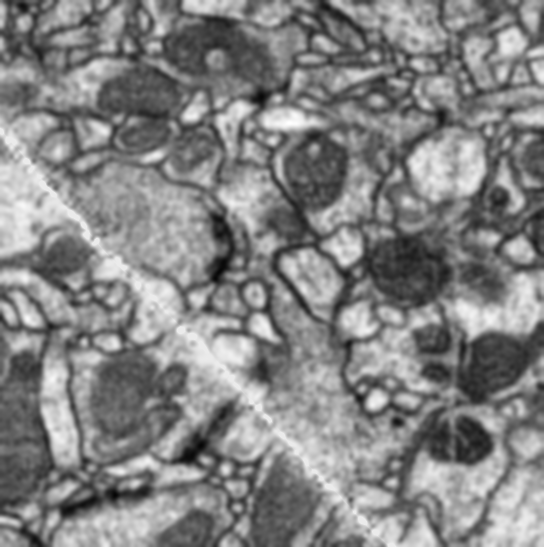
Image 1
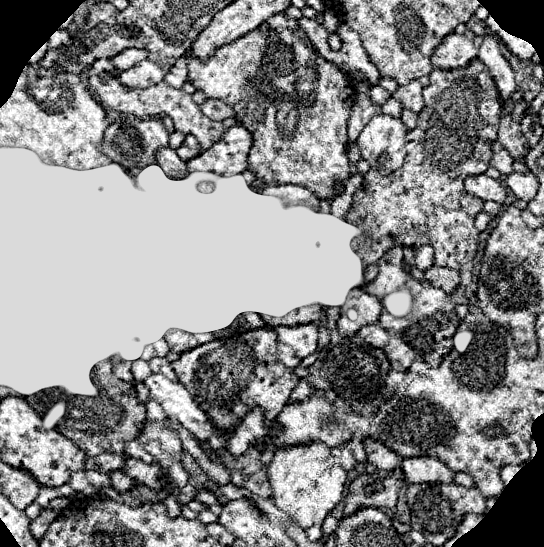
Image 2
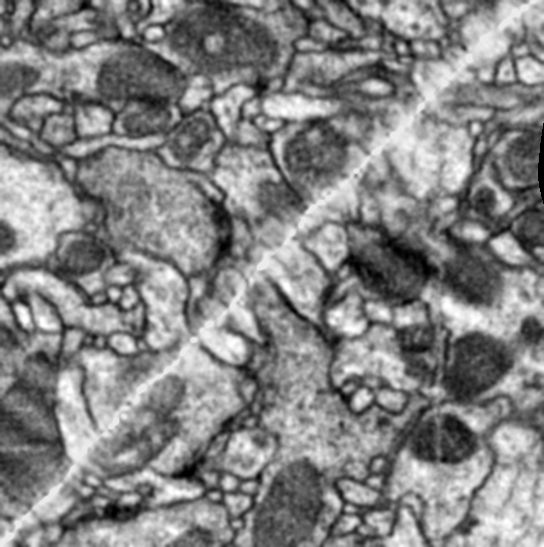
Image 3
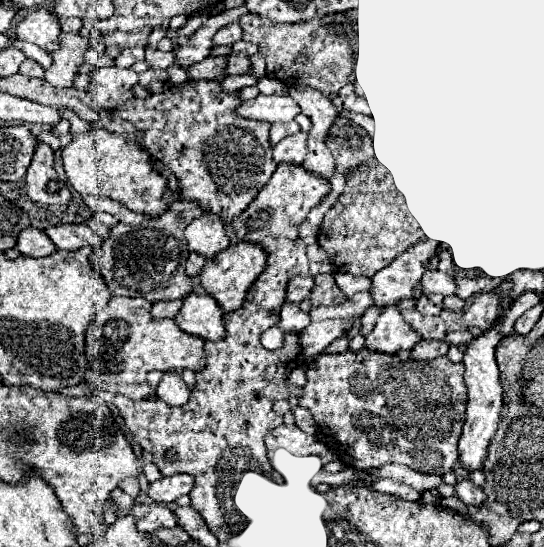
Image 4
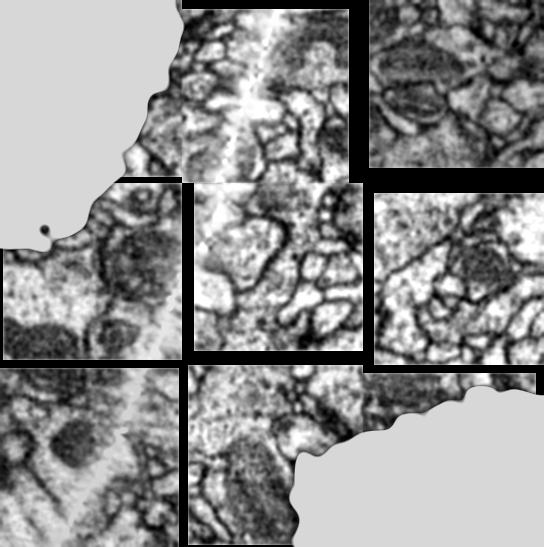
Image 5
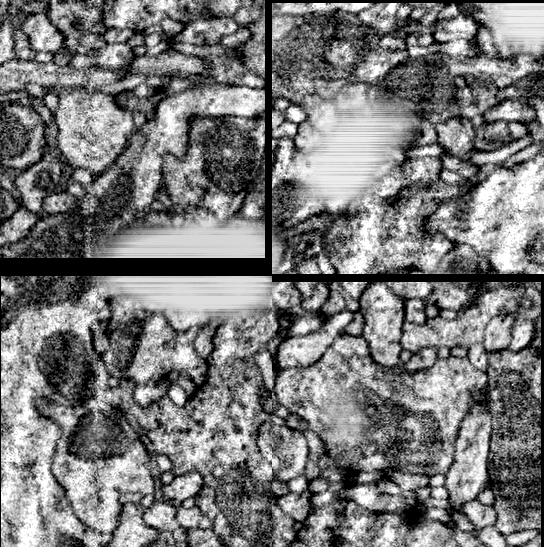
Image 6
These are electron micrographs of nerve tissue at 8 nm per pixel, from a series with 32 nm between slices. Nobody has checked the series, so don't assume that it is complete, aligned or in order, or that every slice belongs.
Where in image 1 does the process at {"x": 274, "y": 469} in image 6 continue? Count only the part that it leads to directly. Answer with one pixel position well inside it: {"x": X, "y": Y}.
{"x": 247, "y": 436}

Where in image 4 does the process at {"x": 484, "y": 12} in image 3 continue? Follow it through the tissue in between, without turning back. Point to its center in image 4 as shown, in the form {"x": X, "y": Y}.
{"x": 73, "y": 45}

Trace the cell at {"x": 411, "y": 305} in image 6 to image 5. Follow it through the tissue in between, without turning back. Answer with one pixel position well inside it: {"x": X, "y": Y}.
{"x": 440, "y": 311}

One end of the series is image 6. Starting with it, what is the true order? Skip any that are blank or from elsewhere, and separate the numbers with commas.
6, 2, 3, 1, 5, 4

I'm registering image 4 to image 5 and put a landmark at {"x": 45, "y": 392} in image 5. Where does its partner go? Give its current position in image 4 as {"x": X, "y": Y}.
{"x": 51, "y": 382}

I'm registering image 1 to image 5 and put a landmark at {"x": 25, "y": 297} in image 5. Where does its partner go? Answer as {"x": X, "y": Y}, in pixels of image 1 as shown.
{"x": 524, "y": 302}

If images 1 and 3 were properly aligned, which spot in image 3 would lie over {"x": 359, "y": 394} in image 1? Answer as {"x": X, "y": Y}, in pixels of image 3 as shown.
{"x": 345, "y": 393}

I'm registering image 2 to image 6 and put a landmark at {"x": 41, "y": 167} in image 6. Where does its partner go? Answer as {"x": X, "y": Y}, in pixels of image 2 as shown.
{"x": 367, "y": 496}

